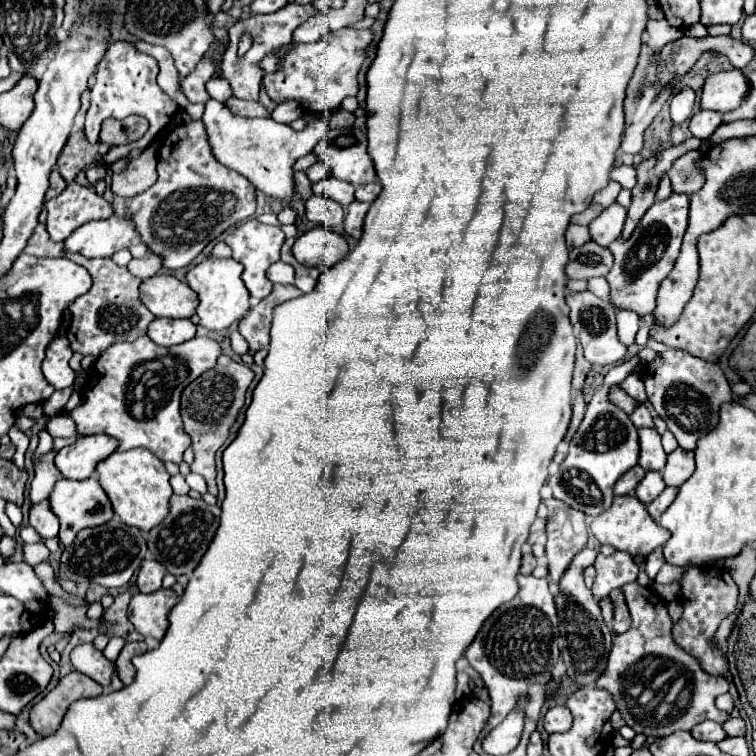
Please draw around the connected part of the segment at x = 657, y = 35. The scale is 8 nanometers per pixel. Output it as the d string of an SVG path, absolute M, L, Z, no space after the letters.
M664 18L662 20L650 20L648 22L648 34L650 34L650 40L648 44L652 46L654 50L654 56L658 56L658 52L672 40L678 40L682 36L680 30L676 30L674 26L670 26Z

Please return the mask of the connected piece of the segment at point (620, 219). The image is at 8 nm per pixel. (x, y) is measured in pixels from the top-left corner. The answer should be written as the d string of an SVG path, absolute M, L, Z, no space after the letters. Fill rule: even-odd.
M614 202L588 226L592 240L600 246L608 246L616 238L620 238L624 220L626 220L626 208L622 208L618 202Z

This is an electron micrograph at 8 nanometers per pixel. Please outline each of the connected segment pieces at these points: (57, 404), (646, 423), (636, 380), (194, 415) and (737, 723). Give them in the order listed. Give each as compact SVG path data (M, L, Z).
M76 384L68 386L68 388L64 388L64 390L56 390L56 392L42 404L44 414L46 414L46 416L56 416L56 414L60 414L60 412L64 410L64 404L68 402L68 398L72 396L74 390L78 390Z
M644 404L640 408L636 408L630 418L632 418L632 422L634 422L636 428L654 428L652 416L650 416L650 412L648 412L648 408Z
M631 374L618 384L629 396L644 403L648 398L644 387L644 382L639 375Z
M222 354L214 368L200 374L182 392L180 414L184 418L184 428L192 438L192 448L194 448L194 456L196 456L190 468L192 468L192 472L204 476L204 480L208 484L208 492L214 494L214 496L218 494L214 454L226 442L228 430L236 422L238 412L244 406L244 394L246 394L246 390L252 382L252 378L254 378L254 374L252 374L250 368L246 368L244 364L238 364L232 358Z
M730 718L722 724L722 728L728 736L744 736L746 734L746 726L744 726L742 718Z

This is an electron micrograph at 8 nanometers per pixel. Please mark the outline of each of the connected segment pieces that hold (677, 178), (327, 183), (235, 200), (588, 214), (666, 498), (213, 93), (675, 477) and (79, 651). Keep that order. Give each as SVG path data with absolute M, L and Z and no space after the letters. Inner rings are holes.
M692 150L692 152L680 156L672 164L672 168L668 170L668 178L672 180L674 192L694 194L696 190L700 190L700 186L704 184L704 176L700 174L700 170L696 170L696 160L698 158L700 158L700 152Z
M324 178L320 182L316 182L312 186L314 194L316 196L326 196L342 206L348 206L350 202L354 202L354 186L348 184L348 182L342 182L342 180L336 180L336 178Z
M202 120L180 124L178 128L168 132L168 136L162 140L162 146L158 148L156 170L158 170L156 184L132 198L128 206L128 216L134 222L142 242L148 246L148 252L160 256L162 268L166 270L188 266L204 250L206 244L210 244L214 238L218 238L226 228L234 226L236 222L250 218L256 210L256 188L242 174L238 174L236 170L228 170L214 158Z
M590 204L584 212L580 212L580 214L576 214L574 218L572 218L572 224L580 224L580 226L588 226L598 214L602 212L602 206L598 206L598 204Z
M666 488L654 502L650 502L648 504L648 512L650 512L650 516L658 522L660 520L660 516L662 516L662 512L674 502L674 498L676 498L676 494L678 494L678 488Z
M219 76L212 78L206 83L206 90L210 98L216 98L218 102L226 102L232 96L232 89L227 80Z
M676 448L668 454L668 462L662 472L666 486L682 486L694 474L694 468L694 452Z
M78 644L72 650L70 658L72 658L74 670L94 678L100 686L110 686L110 678L116 666L100 650L96 650L94 644Z

